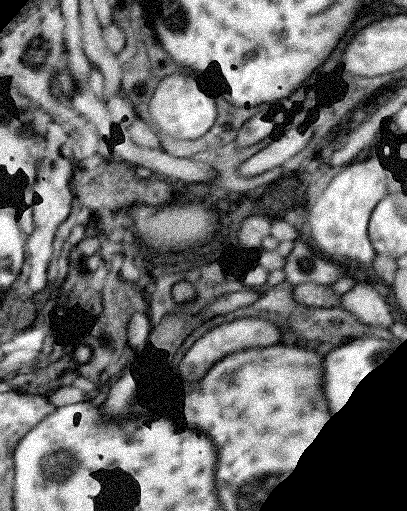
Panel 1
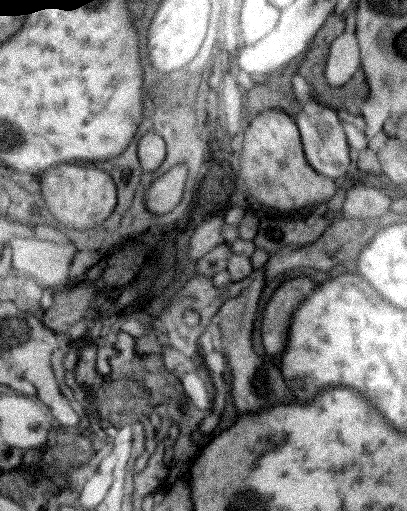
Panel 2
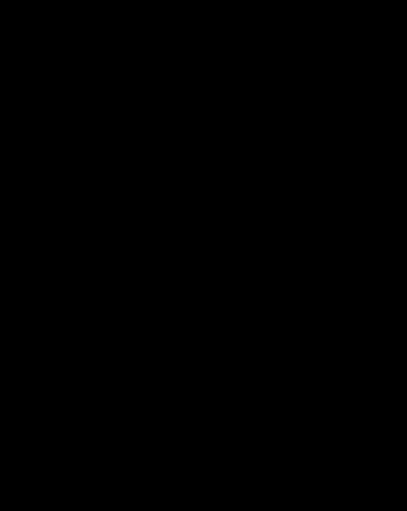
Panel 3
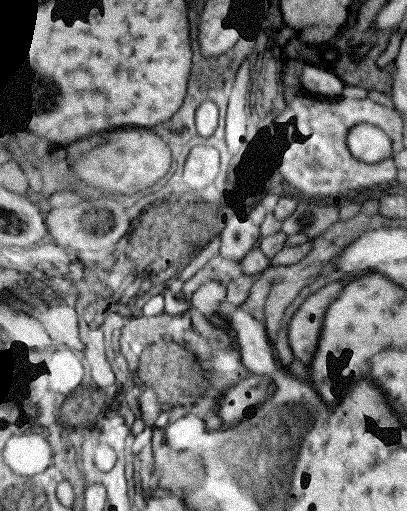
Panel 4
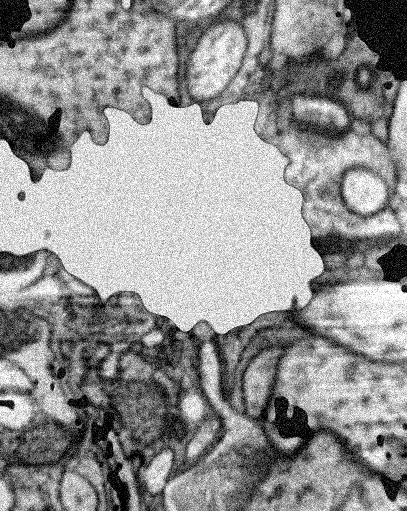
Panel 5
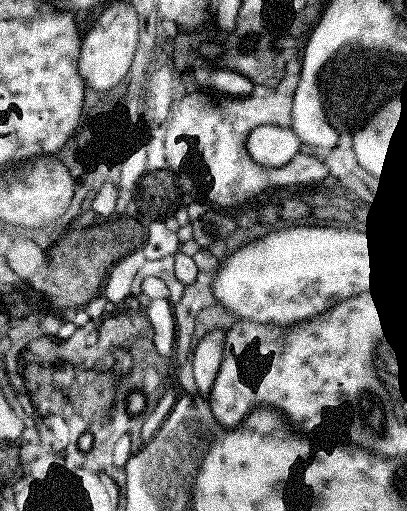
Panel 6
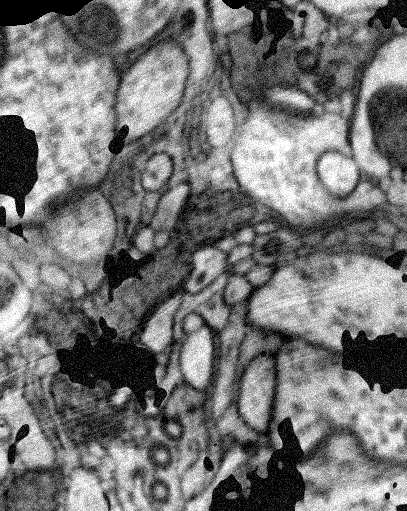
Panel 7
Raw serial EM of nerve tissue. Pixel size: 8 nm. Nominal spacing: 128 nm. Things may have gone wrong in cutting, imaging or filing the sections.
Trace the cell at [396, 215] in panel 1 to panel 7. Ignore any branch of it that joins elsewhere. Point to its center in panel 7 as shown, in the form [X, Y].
[336, 173]

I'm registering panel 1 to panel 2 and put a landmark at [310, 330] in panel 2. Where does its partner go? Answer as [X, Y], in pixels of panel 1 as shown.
[221, 371]

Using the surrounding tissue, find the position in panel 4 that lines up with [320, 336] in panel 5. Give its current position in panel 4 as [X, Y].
[362, 278]

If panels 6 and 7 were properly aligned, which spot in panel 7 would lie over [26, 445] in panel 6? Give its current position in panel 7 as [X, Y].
[75, 470]

